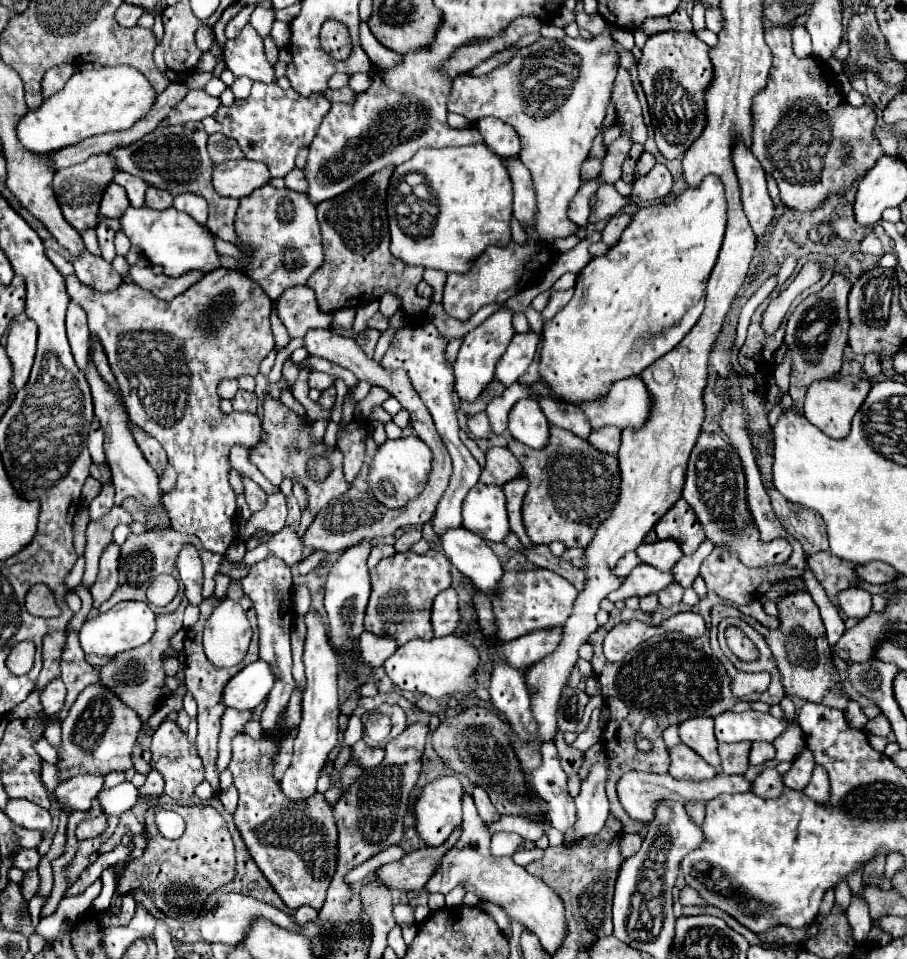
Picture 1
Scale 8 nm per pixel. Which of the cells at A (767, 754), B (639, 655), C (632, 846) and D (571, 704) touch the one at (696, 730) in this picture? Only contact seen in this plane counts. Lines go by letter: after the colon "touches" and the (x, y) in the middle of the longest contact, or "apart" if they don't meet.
A: apart
B: touches (696, 716)
C: apart
D: apart

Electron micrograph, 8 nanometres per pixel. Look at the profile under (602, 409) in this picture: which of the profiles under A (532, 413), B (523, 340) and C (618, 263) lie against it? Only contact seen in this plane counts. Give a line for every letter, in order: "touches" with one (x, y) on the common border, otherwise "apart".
A: apart
B: apart
C: touches (609, 388)

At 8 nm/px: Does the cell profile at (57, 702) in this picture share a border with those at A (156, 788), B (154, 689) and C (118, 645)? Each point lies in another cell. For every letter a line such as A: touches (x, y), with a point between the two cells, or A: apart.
A: apart
B: apart
C: apart

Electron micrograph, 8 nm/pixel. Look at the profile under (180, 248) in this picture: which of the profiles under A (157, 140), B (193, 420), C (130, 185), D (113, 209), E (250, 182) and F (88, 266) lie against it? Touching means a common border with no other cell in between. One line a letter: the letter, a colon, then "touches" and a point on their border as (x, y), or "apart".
A: touches (209, 230)
B: touches (213, 270)
C: touches (137, 207)
D: touches (123, 212)
E: apart
F: apart

